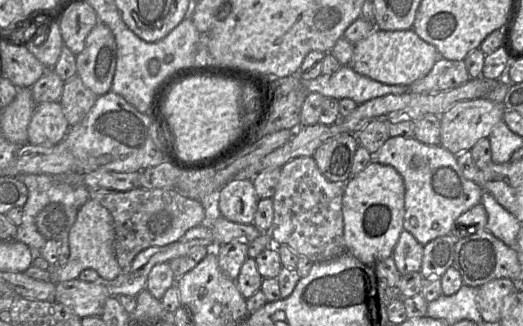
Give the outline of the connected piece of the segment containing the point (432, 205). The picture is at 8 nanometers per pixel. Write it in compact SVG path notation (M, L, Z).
M389 137L376 153L371 153L372 161L394 167L402 176L405 185L405 214L403 229L410 232L422 245L450 233L455 220L473 206L481 203L483 189L466 179L458 165L457 156L441 145L428 145L415 137Z

